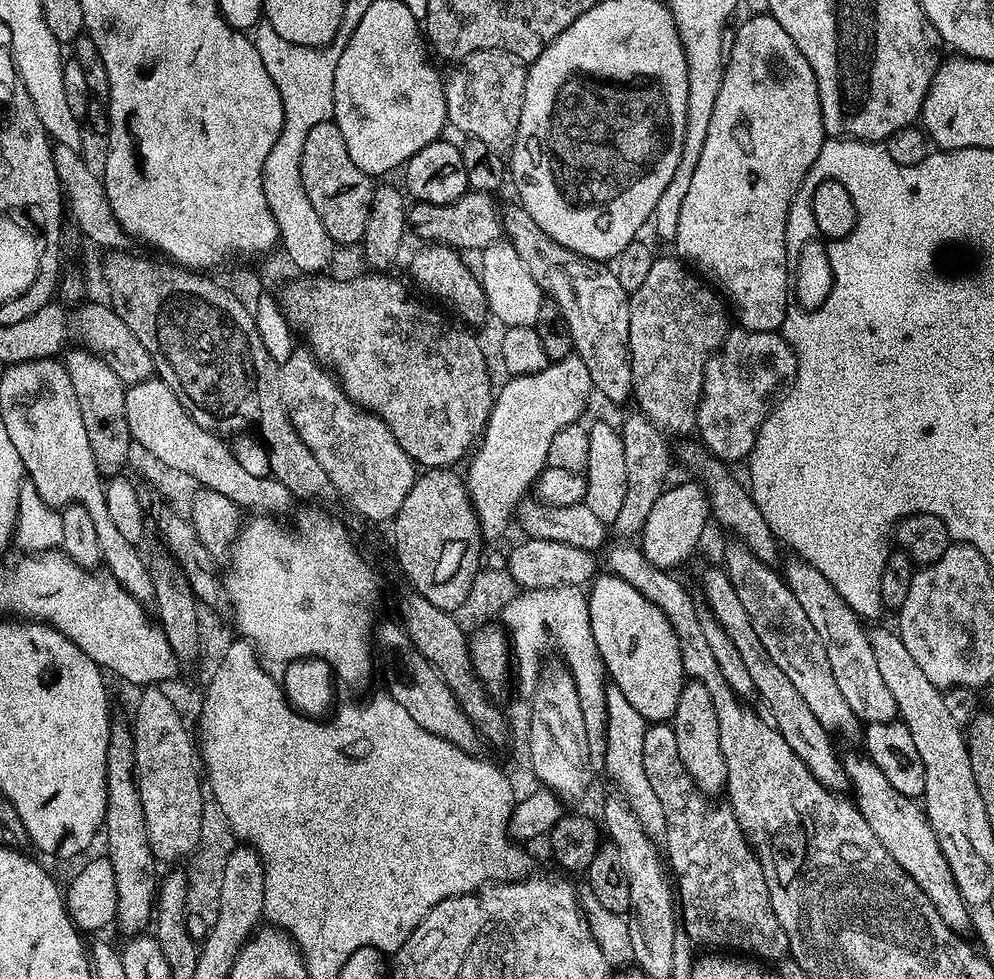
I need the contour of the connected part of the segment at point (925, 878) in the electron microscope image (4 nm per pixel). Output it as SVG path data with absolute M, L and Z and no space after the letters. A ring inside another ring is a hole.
M857 752L843 757L856 809L862 814L862 818L866 818L870 830L874 830L878 842L886 846L890 858L894 858L894 862L898 862L898 866L902 866L902 870L906 870L906 874L910 874L910 878L918 882L918 890L922 890L922 894L930 898L930 906L938 910L942 922L946 922L955 932L967 933L972 927L972 919L966 910L966 902L962 902L958 882L954 882L950 862L946 862L946 854L942 854L942 846L938 846L938 838L930 826L928 815L913 797L898 794L898 790L894 790L894 786L886 782L886 774L882 774L882 770L878 770L878 766L874 766L867 755Z

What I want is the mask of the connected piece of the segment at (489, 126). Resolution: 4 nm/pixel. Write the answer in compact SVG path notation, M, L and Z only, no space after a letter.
M487 48L471 52L459 61L457 68L460 69L452 77L447 77L444 85L448 124L464 132L465 137L473 136L478 142L486 142L490 150L507 153L516 141L518 122L522 118L528 77L525 65L508 52Z

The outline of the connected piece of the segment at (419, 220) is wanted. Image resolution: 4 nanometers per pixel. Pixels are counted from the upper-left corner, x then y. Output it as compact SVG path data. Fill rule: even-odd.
M471 190L464 193L462 198L458 198L449 204L435 204L434 202L416 202L407 209L407 227L416 236L421 236L424 242L436 244L447 244L450 248L465 250L464 248L476 248L483 250L486 246L493 244L495 240L502 236L502 208L496 205L497 197L487 192L473 192Z

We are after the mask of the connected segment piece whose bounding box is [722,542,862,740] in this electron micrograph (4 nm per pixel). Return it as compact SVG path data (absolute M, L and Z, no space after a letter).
M731 543L724 548L722 567L738 593L758 639L762 646L766 646L766 654L770 654L770 658L774 658L774 666L780 667L786 678L790 678L806 706L810 706L814 718L818 718L829 733L841 732L848 740L855 736L857 739L862 732L862 722L854 710L850 710L846 698L842 698L842 690L838 690L838 682L834 682L834 672L826 659L822 638L818 638L818 630L814 630L810 618L806 618L798 598L794 598L783 575L773 565L759 560L745 544Z

